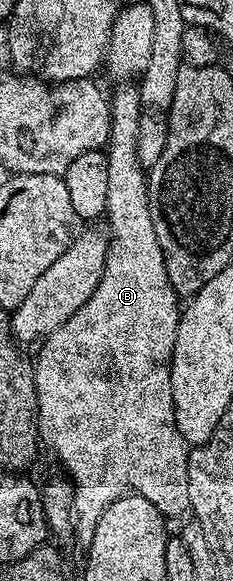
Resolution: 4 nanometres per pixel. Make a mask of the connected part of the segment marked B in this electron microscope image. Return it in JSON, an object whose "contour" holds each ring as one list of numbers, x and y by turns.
{"contour":[[123,83,114,94,110,94,111,102,111,138,107,140,105,152,109,163,109,188,107,190,106,224,109,226,109,240,107,242,107,262,105,271,101,275,101,283,97,283,97,291,89,295,84,305,65,322,58,325,53,332,47,334,45,340,38,346,39,358,34,358,35,386,37,387,37,407,39,408,39,436,42,444,47,445,59,456,61,464,67,468,66,476,73,486,73,537,80,541,83,547,93,543,93,531,97,531,97,523,101,515,117,499,122,497,137,496,149,499,157,511,161,511,164,518,179,517,191,508,189,499,189,467,187,455,189,446,184,441,181,431,177,431,177,419,173,407,173,391,171,390,171,356,173,355,173,343,177,339,177,327,181,312,181,301,175,288,169,283,165,271,165,259,161,251,161,243,157,243,157,231,153,231,153,215,149,215,149,199,147,198,147,173,143,164,137,159,137,135,141,123,141,115,145,112,145,106,139,94,138,84]]}

